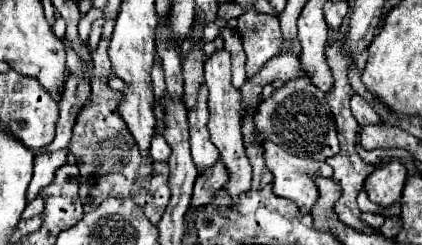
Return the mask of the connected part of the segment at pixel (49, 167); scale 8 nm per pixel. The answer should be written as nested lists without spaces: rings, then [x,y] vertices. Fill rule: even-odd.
[[[68,148],[64,150],[56,150],[56,152],[38,152],[36,154],[36,162],[34,162],[34,178],[28,186],[28,202],[32,202],[38,192],[48,186],[54,178],[54,172],[66,164],[66,156],[68,156]]]

